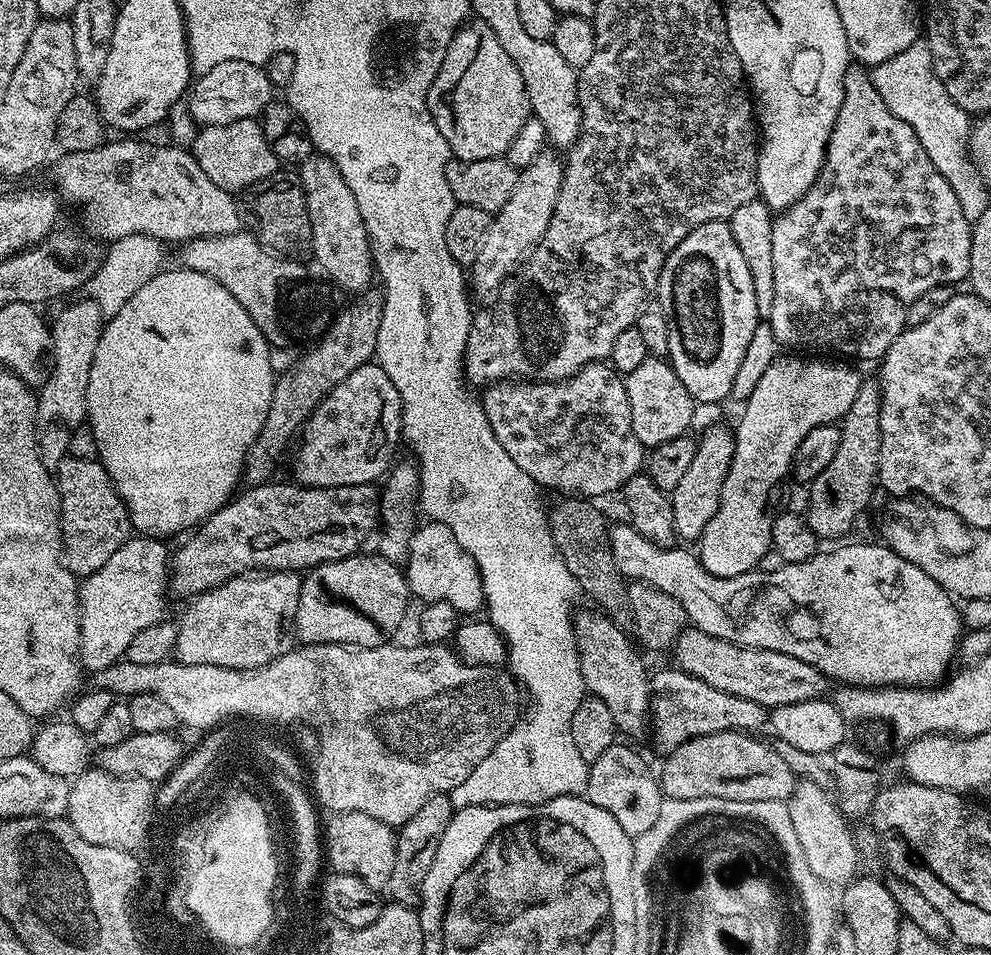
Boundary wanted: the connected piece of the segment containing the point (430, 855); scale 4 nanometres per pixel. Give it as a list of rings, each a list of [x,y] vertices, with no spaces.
[[[447,795],[430,798],[414,813],[410,822],[400,825],[394,850],[394,871],[390,874],[386,892],[397,904],[409,906],[419,905],[422,882],[426,882],[426,874],[430,874],[430,866],[434,862],[434,854],[438,854],[438,846],[442,842],[442,834],[446,834],[446,826],[452,821],[451,799]]]

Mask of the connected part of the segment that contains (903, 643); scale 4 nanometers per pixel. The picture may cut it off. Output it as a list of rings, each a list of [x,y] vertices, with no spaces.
[[[623,523],[608,533],[614,566],[618,566],[629,581],[648,583],[674,598],[693,628],[747,648],[778,650],[778,654],[802,658],[802,662],[810,662],[810,666],[827,676],[829,681],[844,686],[928,690],[949,675],[948,667],[952,664],[952,656],[954,660],[957,655],[962,635],[960,608],[952,605],[955,604],[953,597],[938,586],[926,570],[914,566],[914,562],[902,558],[883,543],[841,543],[836,546],[841,548],[833,552],[820,550],[806,562],[784,563],[778,570],[753,570],[734,578],[718,578],[702,566],[699,555],[688,549],[691,547],[663,548],[638,534],[631,523]]]

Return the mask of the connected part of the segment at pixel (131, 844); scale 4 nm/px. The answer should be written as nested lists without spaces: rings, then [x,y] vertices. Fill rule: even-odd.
[[[92,766],[71,781],[66,818],[86,842],[111,848],[134,848],[142,842],[149,813],[154,809],[154,784],[140,776],[115,776]]]

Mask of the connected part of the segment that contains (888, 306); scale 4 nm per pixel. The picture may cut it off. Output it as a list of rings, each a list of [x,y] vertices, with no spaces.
[[[849,63],[844,75],[844,97],[838,110],[838,118],[832,127],[832,133],[826,146],[824,161],[820,167],[818,178],[798,202],[783,209],[772,222],[772,256],[774,258],[774,306],[766,317],[766,324],[772,327],[772,336],[788,350],[804,350],[800,348],[817,348],[820,354],[835,354],[840,358],[879,361],[886,354],[888,347],[904,331],[908,322],[908,307],[915,302],[930,286],[951,284],[959,286],[968,280],[970,270],[970,250],[972,249],[972,224],[962,214],[962,206],[958,202],[958,194],[938,174],[934,162],[930,162],[930,154],[922,150],[922,142],[918,142],[918,134],[902,122],[894,114],[890,114],[890,106],[882,102],[882,94],[874,86],[869,69],[859,63]]]

